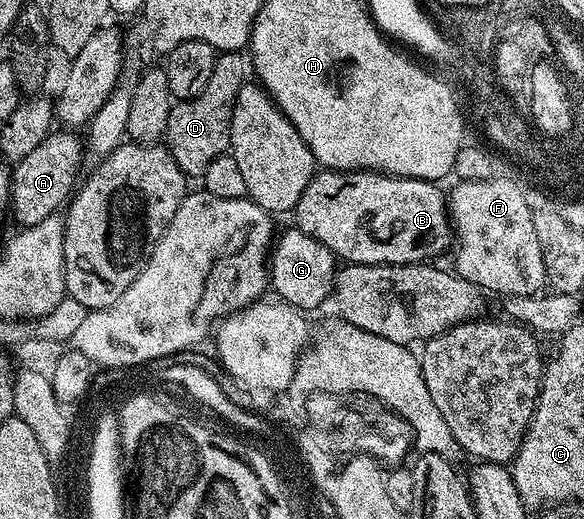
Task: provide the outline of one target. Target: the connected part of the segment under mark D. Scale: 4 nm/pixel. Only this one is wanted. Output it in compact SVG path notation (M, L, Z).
M244 51L220 53L207 86L203 86L203 90L199 90L195 98L174 103L167 118L163 143L186 177L204 177L207 166L211 166L215 158L229 152L231 114L235 110L235 98L239 98L239 90L247 83L250 72L251 64Z

